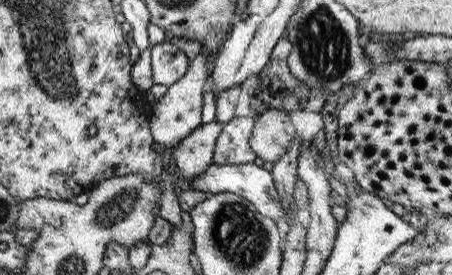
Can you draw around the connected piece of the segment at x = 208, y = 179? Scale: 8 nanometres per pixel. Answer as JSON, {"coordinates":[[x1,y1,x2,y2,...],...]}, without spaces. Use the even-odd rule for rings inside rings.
{"coordinates":[[211,163,202,175,189,181,189,188,211,195,227,192,241,196,247,203,253,205,259,214,270,218,275,223,279,218,286,222,288,212,282,210,281,197,275,189,275,181,271,173,253,163,221,166]]}

